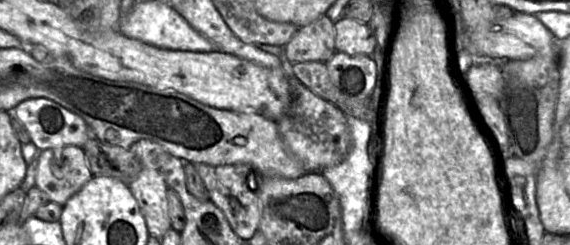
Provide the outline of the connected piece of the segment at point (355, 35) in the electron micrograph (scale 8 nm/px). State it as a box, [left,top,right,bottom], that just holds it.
[334,17,376,56]

